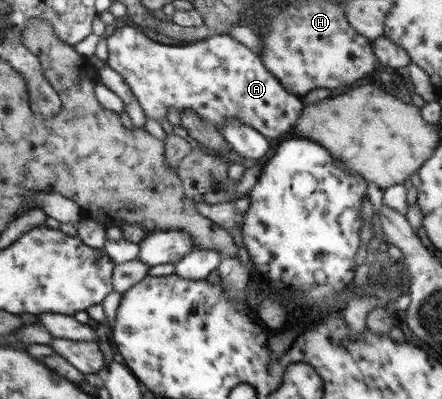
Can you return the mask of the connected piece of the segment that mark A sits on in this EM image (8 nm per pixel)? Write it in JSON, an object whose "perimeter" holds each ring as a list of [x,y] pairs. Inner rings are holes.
{"perimeter":[[[124,24],[105,41],[109,52],[105,60],[106,66],[121,74],[144,109],[145,116],[154,118],[158,123],[161,123],[168,114],[168,108],[174,108],[178,112],[193,110],[200,118],[212,123],[218,129],[237,118],[264,136],[280,138],[282,132],[292,130],[292,126],[302,115],[303,107],[306,106],[299,95],[290,94],[280,84],[280,81],[264,66],[262,57],[227,34],[211,33],[200,41],[164,44],[160,43],[160,39],[152,40],[152,36],[148,36],[148,29]]]}

